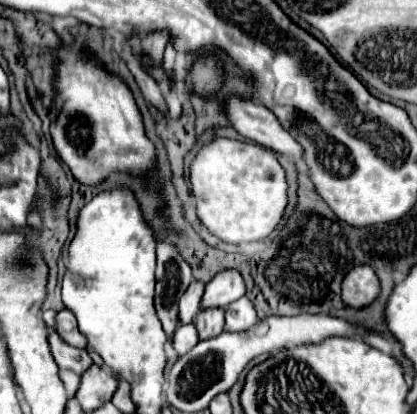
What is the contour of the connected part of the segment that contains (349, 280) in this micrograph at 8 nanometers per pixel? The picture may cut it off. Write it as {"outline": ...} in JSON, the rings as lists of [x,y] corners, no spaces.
{"outline":[[[356,265],[342,281],[342,301],[350,307],[366,307],[380,293],[380,283],[372,267]]]}

